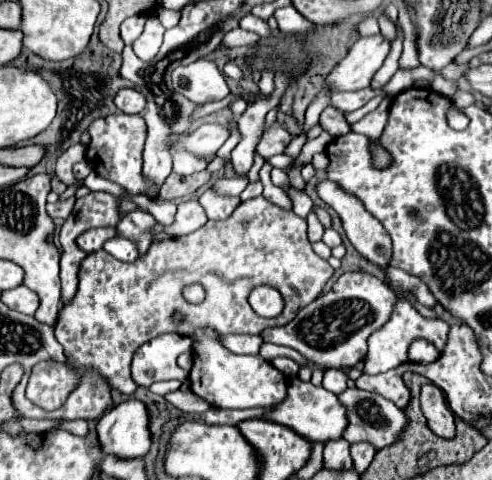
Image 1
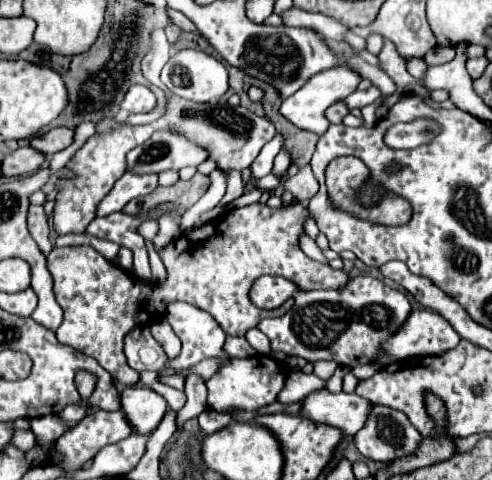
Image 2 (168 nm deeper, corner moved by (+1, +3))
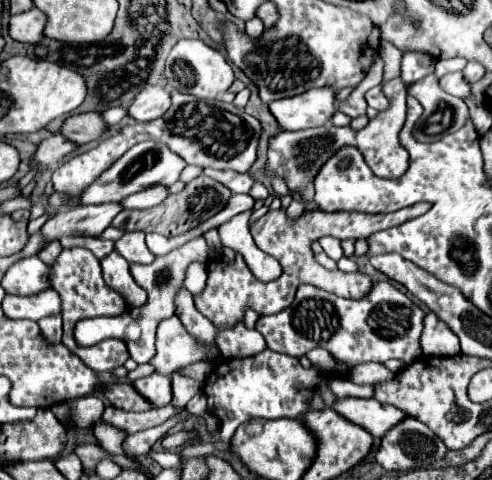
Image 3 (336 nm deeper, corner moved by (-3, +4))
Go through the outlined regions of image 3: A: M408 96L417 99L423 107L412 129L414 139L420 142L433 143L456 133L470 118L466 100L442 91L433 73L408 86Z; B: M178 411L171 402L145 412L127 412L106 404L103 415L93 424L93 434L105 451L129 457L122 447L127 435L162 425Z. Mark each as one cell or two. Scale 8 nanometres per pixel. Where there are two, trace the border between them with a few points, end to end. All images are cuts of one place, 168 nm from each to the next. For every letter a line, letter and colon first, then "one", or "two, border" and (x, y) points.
A: one
B: two, border (100, 417), (105, 422), (120, 428), (127, 434)

